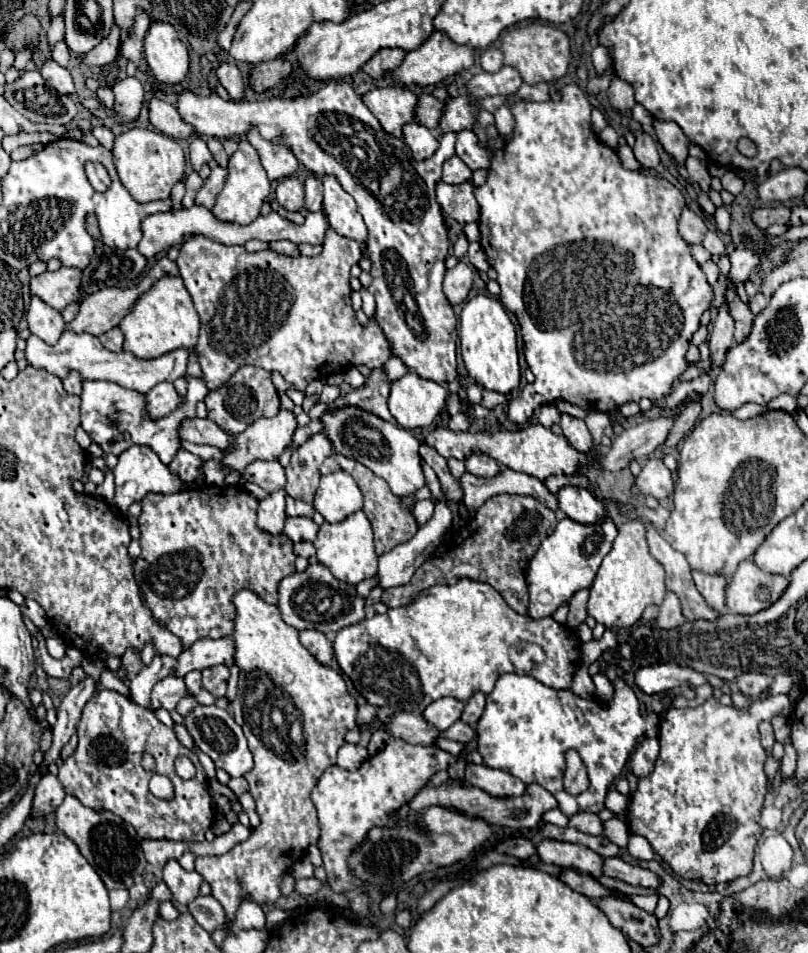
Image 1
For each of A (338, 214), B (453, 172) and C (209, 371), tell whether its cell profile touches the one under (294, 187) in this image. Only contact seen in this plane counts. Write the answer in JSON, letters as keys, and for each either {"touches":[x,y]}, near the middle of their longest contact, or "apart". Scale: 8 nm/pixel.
{"A":"apart","B":"apart","C":"apart"}

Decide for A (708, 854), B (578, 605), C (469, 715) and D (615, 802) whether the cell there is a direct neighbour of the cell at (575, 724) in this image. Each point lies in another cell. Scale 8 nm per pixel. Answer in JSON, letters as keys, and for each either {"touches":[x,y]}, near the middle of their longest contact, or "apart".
{"A":{"touches":[658,727]},"B":"apart","C":{"touches":[483,712]},"D":{"touches":[606,796]}}

